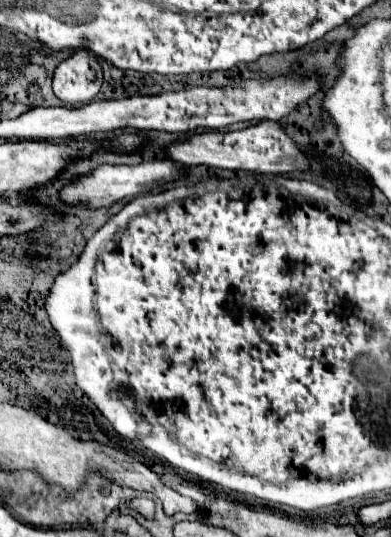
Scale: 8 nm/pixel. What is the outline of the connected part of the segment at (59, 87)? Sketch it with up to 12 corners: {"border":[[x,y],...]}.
{"border":[[79,49],[61,61],[53,91],[67,105],[97,97],[99,59]]}

